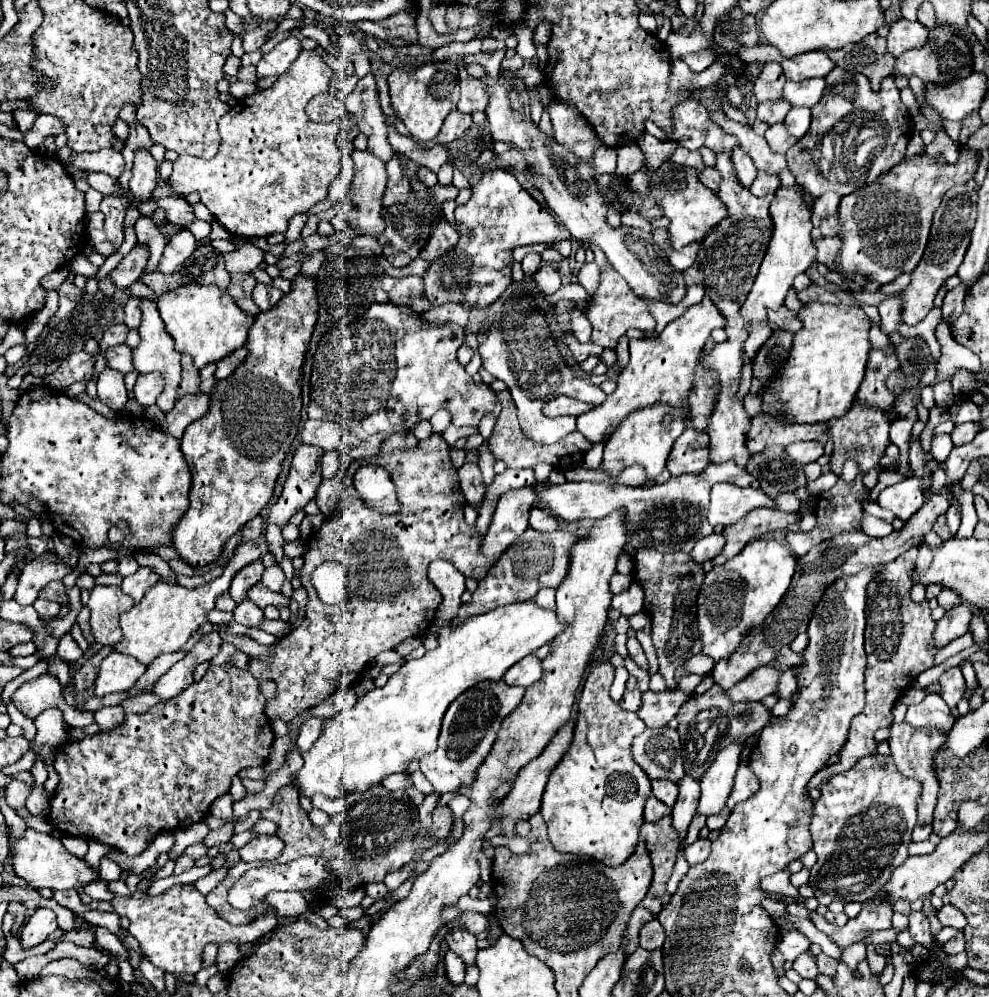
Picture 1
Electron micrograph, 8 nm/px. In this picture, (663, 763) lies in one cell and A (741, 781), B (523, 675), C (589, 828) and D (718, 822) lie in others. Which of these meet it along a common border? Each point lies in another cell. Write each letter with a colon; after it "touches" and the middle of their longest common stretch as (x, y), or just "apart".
A: apart
B: apart
C: touches (634, 758)
D: apart

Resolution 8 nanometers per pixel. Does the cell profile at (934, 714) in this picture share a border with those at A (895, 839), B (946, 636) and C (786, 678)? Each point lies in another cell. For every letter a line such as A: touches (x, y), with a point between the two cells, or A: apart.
A: apart
B: apart
C: apart

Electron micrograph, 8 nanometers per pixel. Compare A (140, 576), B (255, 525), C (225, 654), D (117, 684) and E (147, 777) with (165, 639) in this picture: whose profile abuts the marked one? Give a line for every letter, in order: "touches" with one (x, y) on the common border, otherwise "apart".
A: touches (148, 590)
B: touches (248, 540)
C: apart
D: touches (131, 656)
E: apart

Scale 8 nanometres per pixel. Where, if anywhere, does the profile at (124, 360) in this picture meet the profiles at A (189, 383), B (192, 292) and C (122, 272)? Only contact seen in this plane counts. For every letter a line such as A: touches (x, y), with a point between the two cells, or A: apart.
A: apart
B: apart
C: apart

